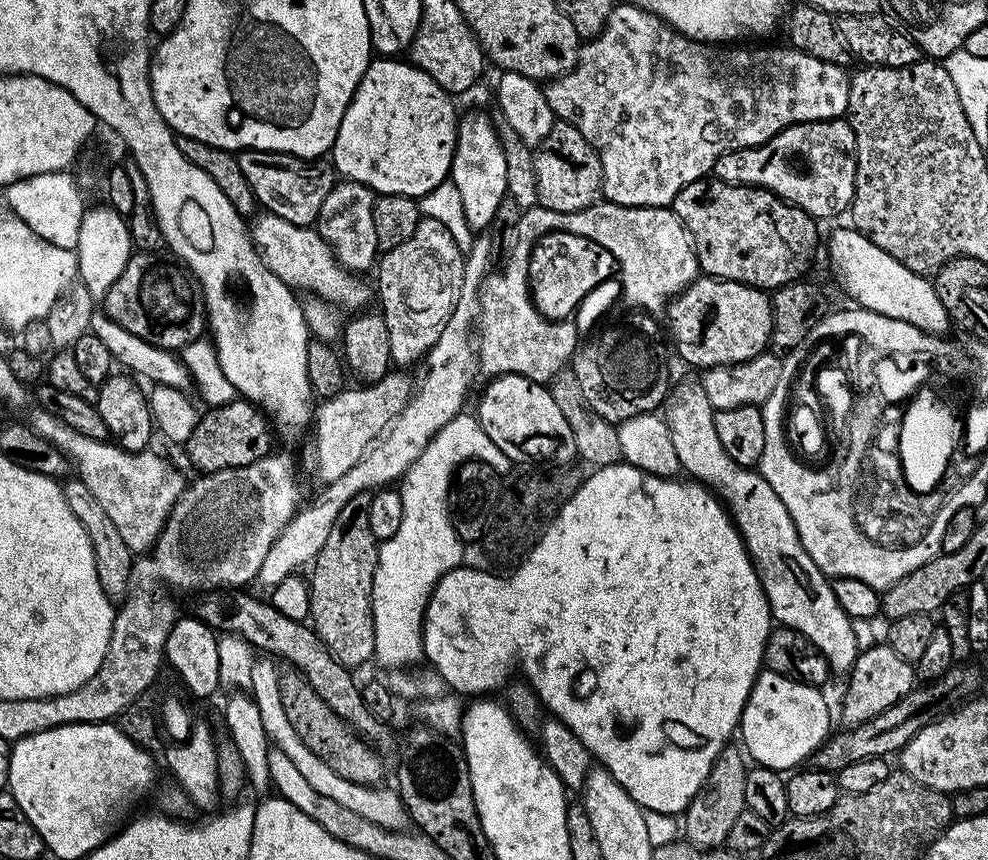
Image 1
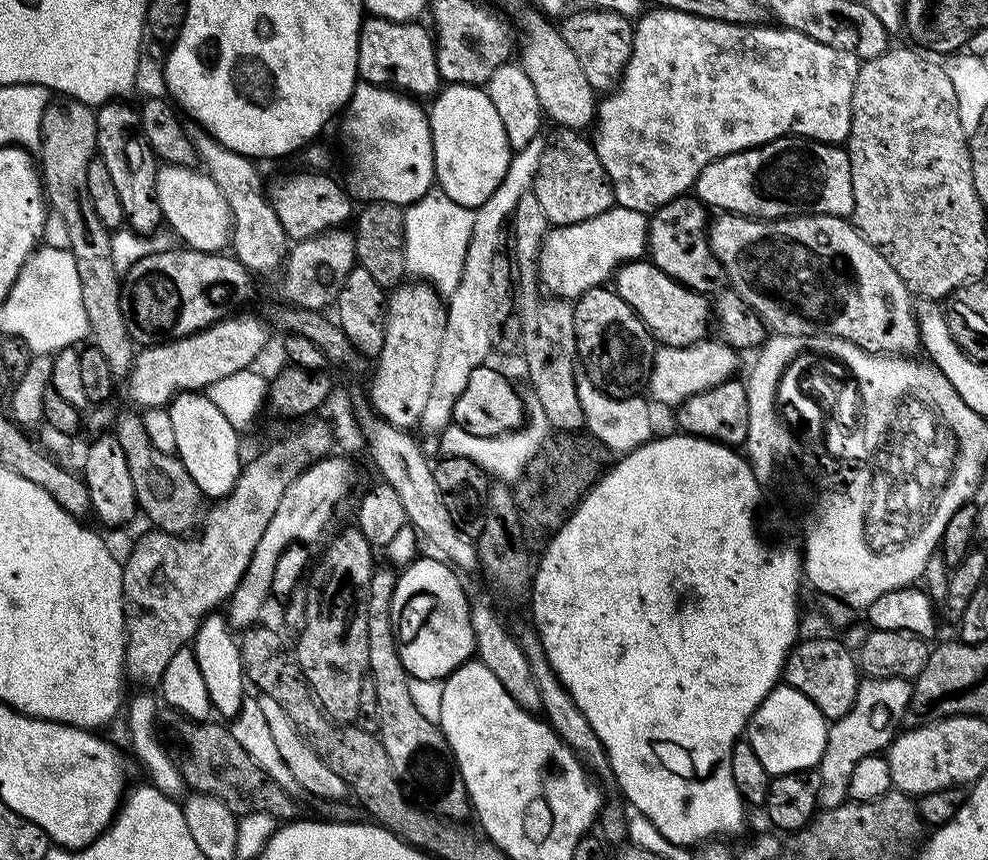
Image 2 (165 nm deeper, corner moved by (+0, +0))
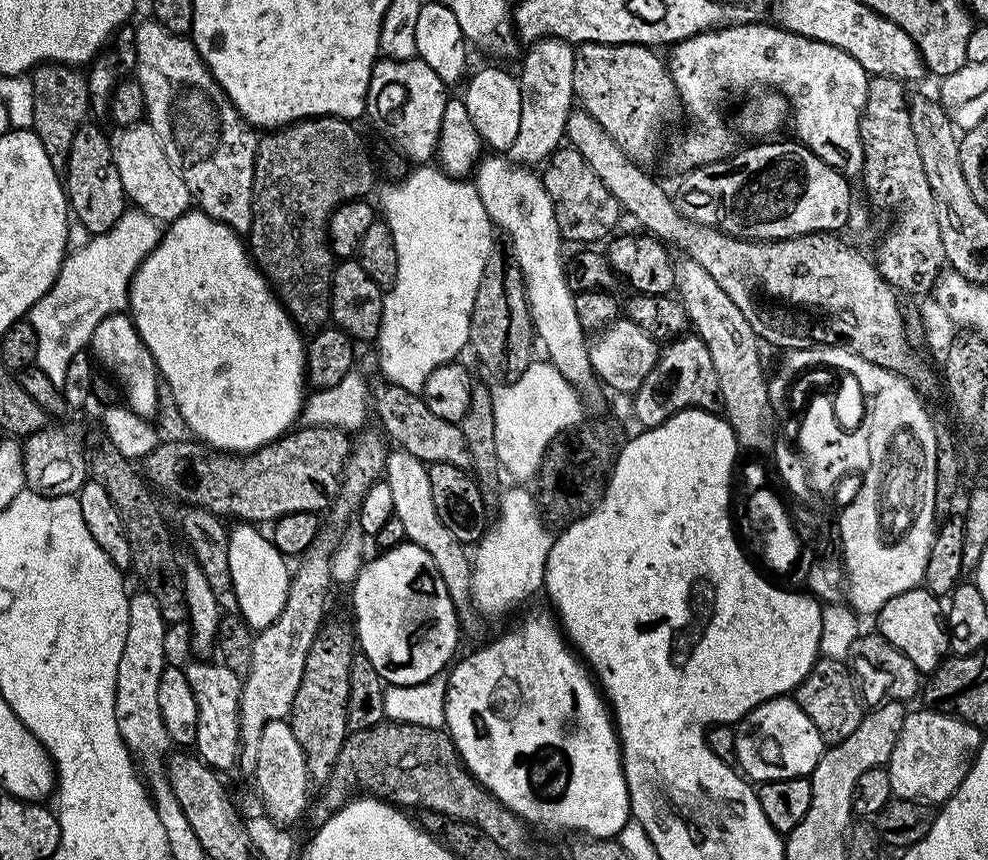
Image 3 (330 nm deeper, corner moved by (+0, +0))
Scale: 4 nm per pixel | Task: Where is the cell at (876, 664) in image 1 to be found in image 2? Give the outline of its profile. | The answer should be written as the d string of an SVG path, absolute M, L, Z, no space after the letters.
M873 676L861 679L856 687L854 706L841 720L829 723L826 746L818 765L820 785L818 805L821 809L836 808L848 800L850 773L856 769L862 758L883 753L896 739L902 721L908 715L912 701L912 684L902 678Z

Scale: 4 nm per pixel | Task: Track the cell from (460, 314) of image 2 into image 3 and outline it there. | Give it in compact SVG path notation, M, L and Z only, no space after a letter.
M551 38L535 41L527 48L529 48L529 50L524 56L524 65L521 66L520 72L518 71L520 91L524 94L522 98L522 122L518 126L518 138L514 138L514 146L508 148L506 156L507 159L511 160L514 164L519 164L521 166L540 166L547 161L548 157L551 156L557 148L561 147L562 141L565 139L564 131L566 130L568 115L574 110L574 58L576 54L573 45L569 44L567 40L554 40Z

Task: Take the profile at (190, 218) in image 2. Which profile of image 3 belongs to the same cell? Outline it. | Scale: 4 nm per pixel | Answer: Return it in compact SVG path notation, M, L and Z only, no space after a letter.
M147 122L127 125L121 132L124 133L120 137L115 137L112 153L125 197L157 222L171 222L183 216L193 207L194 201L186 182L182 182L178 170L166 158L158 134L154 134Z

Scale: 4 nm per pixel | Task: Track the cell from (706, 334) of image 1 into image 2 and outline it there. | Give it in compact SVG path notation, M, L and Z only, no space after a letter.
M647 258L629 260L628 263L620 265L614 273L614 290L622 298L622 302L626 302L626 306L634 309L638 314L638 318L642 318L642 322L648 327L648 331L652 333L653 341L659 342L661 345L670 348L685 348L691 344L697 344L709 335L709 297L690 290L666 274L662 274L662 270L658 270L658 266L654 266L652 261Z

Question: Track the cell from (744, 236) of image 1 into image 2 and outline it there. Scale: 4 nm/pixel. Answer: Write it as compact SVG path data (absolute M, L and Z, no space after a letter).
M685 194L666 202L648 216L647 259L662 274L676 280L682 286L701 294L715 294L725 287L724 268L716 261L708 244L710 212L695 195Z

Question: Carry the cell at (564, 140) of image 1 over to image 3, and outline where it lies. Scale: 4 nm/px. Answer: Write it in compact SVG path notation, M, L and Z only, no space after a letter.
M570 146L557 148L543 165L542 179L546 194L550 194L550 202L554 206L558 230L565 241L573 240L580 244L576 246L592 246L595 240L607 241L617 231L621 206L614 194L606 190L602 178L590 170L586 158L582 158L578 150Z

